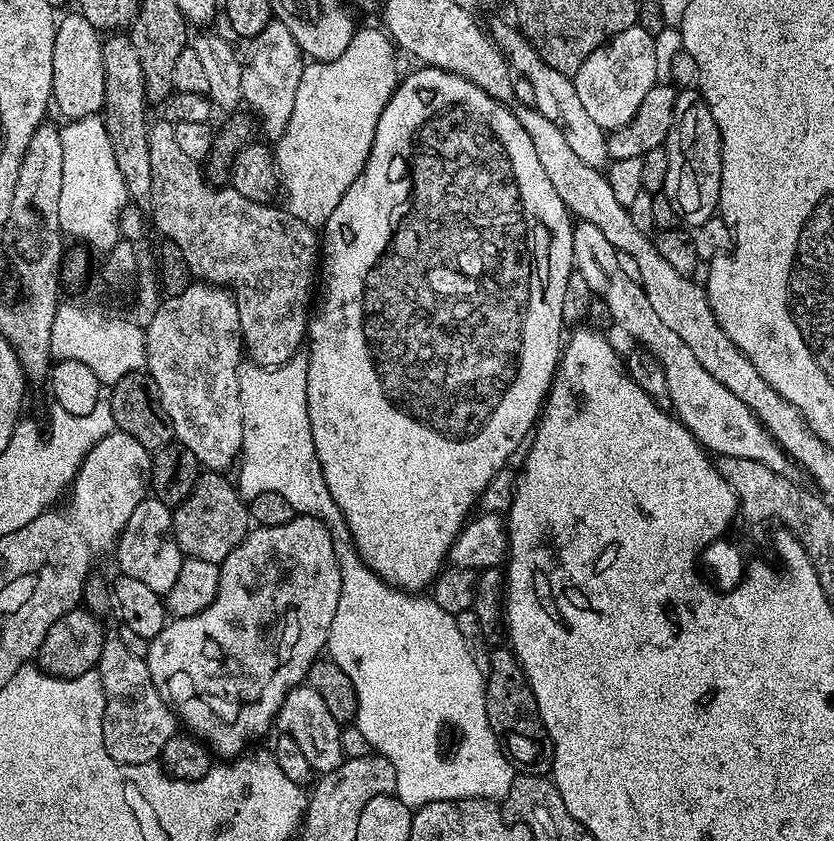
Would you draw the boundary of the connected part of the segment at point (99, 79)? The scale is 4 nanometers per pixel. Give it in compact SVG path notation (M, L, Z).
M73 10L69 16L61 15L54 34L54 78L52 79L52 98L54 108L69 121L95 116L103 109L106 98L106 70L102 66L104 40L101 33L90 24L79 10Z

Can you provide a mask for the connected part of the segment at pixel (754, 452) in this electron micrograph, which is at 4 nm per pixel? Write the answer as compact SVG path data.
M577 223L572 230L574 238L574 258L572 259L575 271L585 278L587 285L597 301L608 307L612 320L628 336L637 340L636 344L654 356L665 371L666 386L668 387L667 403L677 420L680 420L694 434L694 438L709 453L717 457L750 458L750 462L762 462L774 474L789 475L794 468L794 461L784 449L776 443L776 439L765 430L764 425L756 418L735 394L730 394L698 357L690 351L690 346L658 318L654 306L650 306L650 298L646 298L644 289L637 281L626 278L622 266L618 266L618 252L603 236L598 226Z

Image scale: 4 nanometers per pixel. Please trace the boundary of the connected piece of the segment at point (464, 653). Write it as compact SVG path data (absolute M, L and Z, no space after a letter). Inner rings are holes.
M352 535L348 541L336 552L342 590L338 594L334 622L330 622L326 652L354 686L354 726L366 738L369 749L385 756L394 765L394 774L398 777L395 796L413 810L432 800L503 801L518 772L488 725L484 693L486 676L470 654L468 644L458 630L456 617L442 610L442 606L427 595L405 592L384 583L382 577L371 572L356 553ZM447 724L456 728L460 741L449 760L436 760L436 739L443 734Z

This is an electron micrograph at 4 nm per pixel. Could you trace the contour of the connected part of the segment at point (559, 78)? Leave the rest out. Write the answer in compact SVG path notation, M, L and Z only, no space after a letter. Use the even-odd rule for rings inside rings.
M509 24L494 25L493 28L490 28L490 35L496 46L504 53L504 58L508 61L513 73L517 77L524 76L525 82L532 87L533 101L531 100L531 103L536 111L546 118L550 118L550 122L554 122L554 126L558 126L564 131L564 137L570 150L574 150L574 154L578 154L578 158L582 158L582 162L586 162L586 166L599 170L607 169L610 157L606 132L595 125L593 119L586 114L585 107L582 106L573 84L573 77L554 70L554 66L546 66L546 62L542 62L542 58L536 53L532 43L524 37L519 27Z

